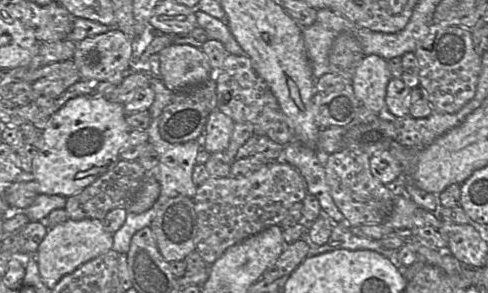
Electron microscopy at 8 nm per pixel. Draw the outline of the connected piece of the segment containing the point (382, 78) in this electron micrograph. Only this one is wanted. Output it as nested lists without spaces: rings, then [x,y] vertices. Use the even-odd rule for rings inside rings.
[[[378,55],[365,56],[355,69],[351,84],[361,104],[378,113],[379,118],[393,120],[385,102],[386,90],[392,75],[388,61]]]

